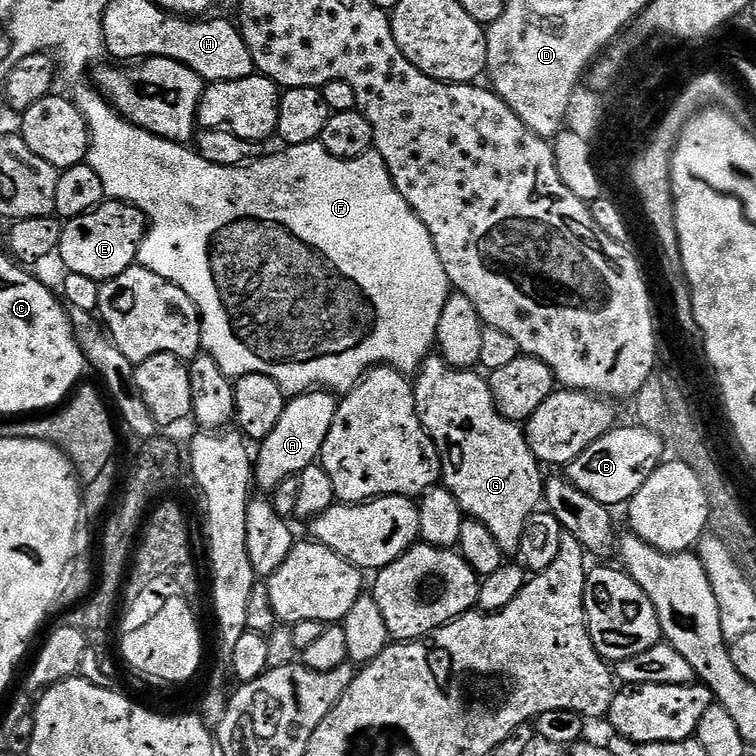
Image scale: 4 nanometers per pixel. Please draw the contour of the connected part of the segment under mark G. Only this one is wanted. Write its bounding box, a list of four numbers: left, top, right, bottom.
[414,354,546,554]

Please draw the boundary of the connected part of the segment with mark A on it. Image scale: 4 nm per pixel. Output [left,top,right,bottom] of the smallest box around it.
[254,390,337,490]

